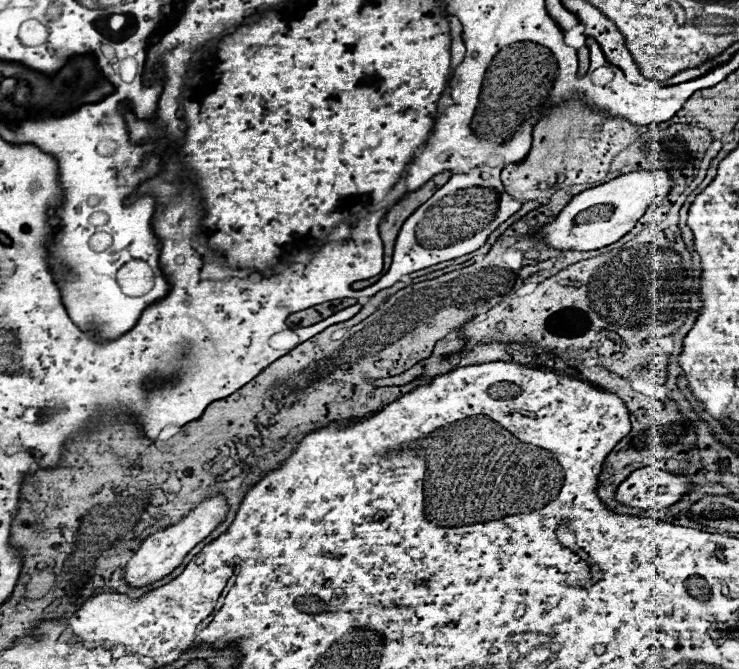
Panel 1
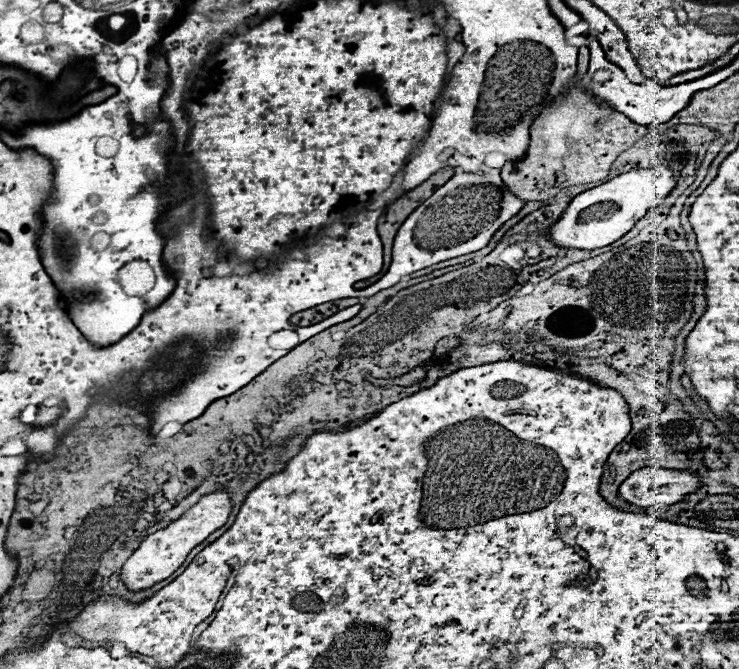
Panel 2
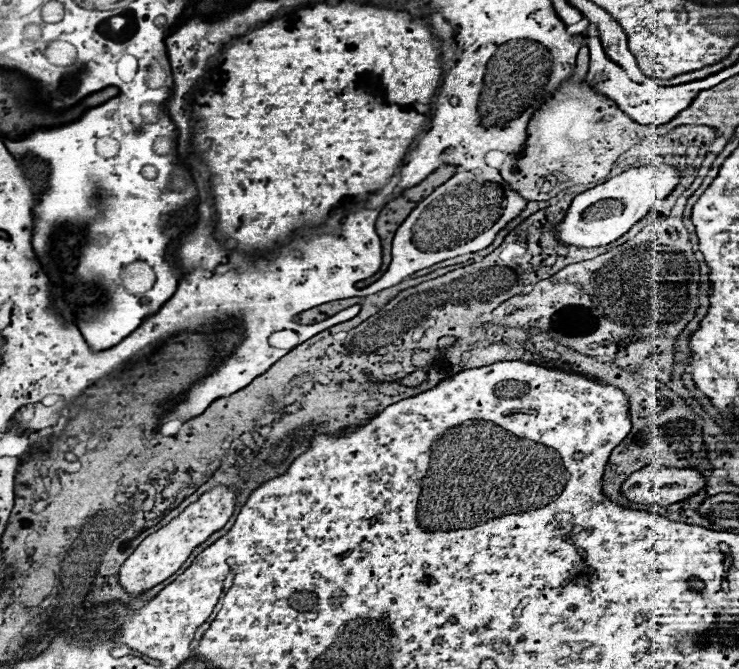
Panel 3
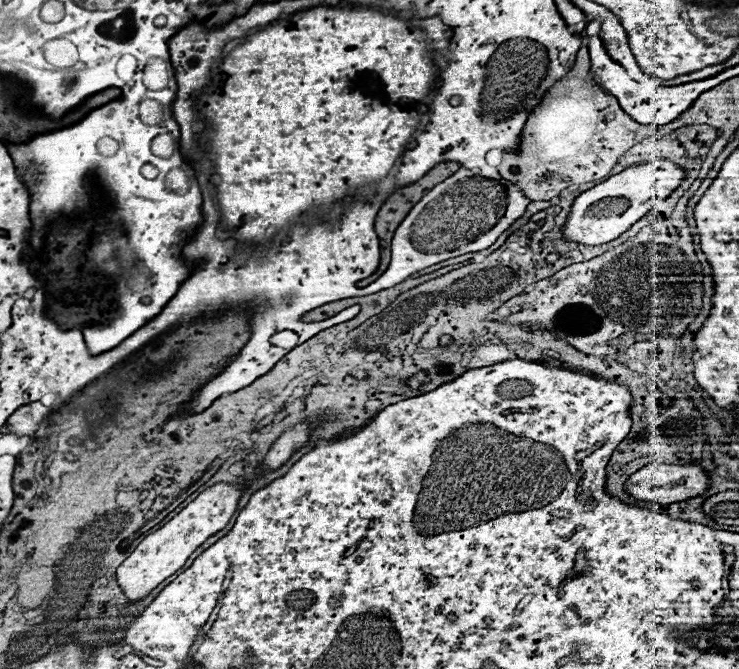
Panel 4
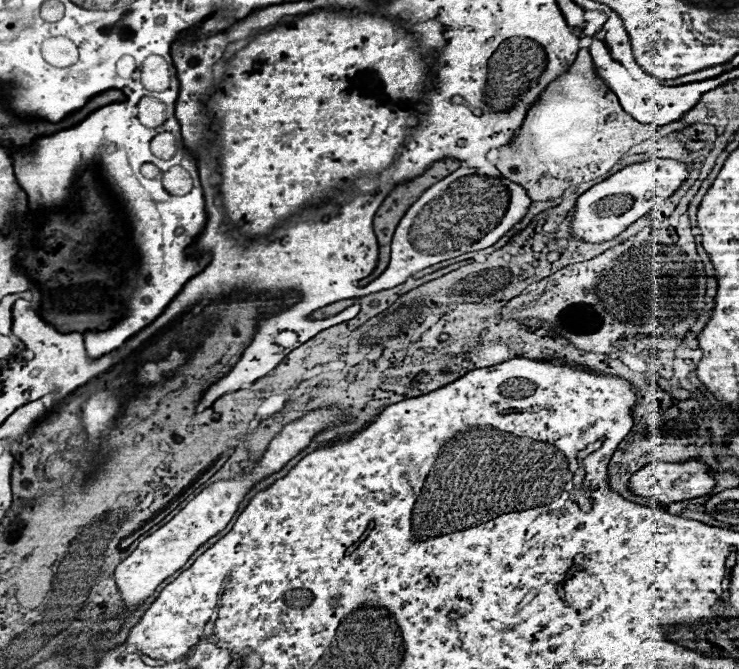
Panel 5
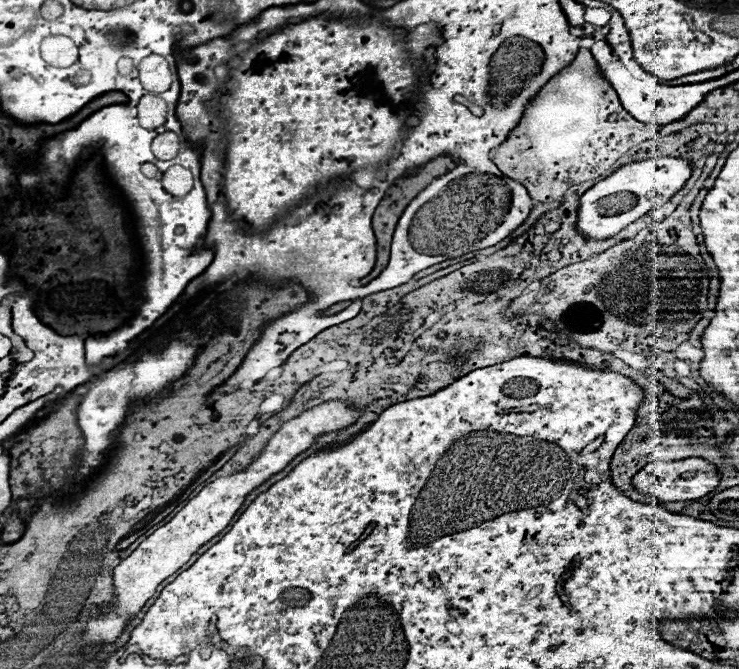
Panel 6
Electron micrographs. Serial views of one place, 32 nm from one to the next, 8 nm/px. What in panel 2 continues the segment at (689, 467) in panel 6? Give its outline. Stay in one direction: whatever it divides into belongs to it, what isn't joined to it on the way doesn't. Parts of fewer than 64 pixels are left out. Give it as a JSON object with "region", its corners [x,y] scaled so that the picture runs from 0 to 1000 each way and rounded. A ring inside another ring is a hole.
{"region":[[[874,697],[847,714],[839,726],[839,744],[861,756],[899,758],[923,750],[950,726],[942,706]]]}

